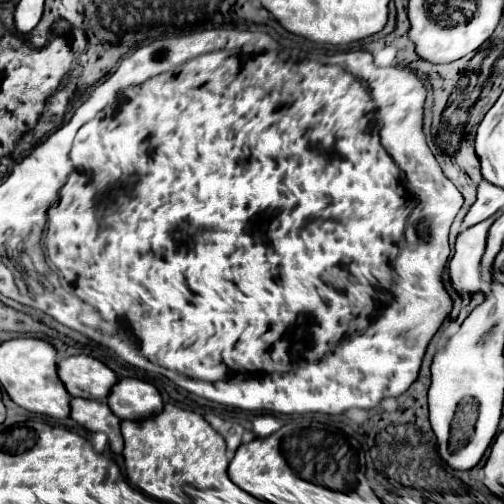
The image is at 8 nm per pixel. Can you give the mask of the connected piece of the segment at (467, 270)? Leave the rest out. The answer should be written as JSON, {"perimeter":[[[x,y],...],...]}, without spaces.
{"perimeter":[[[486,219],[474,227],[464,229],[454,247],[454,257],[448,263],[452,285],[456,291],[476,293],[480,291],[480,259],[486,247],[486,233],[494,219]]]}

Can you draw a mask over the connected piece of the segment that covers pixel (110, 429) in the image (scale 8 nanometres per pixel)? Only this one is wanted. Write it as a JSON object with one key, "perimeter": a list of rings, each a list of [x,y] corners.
{"perimeter":[[[74,397],[70,401],[70,417],[86,427],[88,431],[102,431],[110,439],[110,449],[114,453],[122,451],[122,435],[120,435],[120,421],[110,413],[106,401],[90,401]]]}

